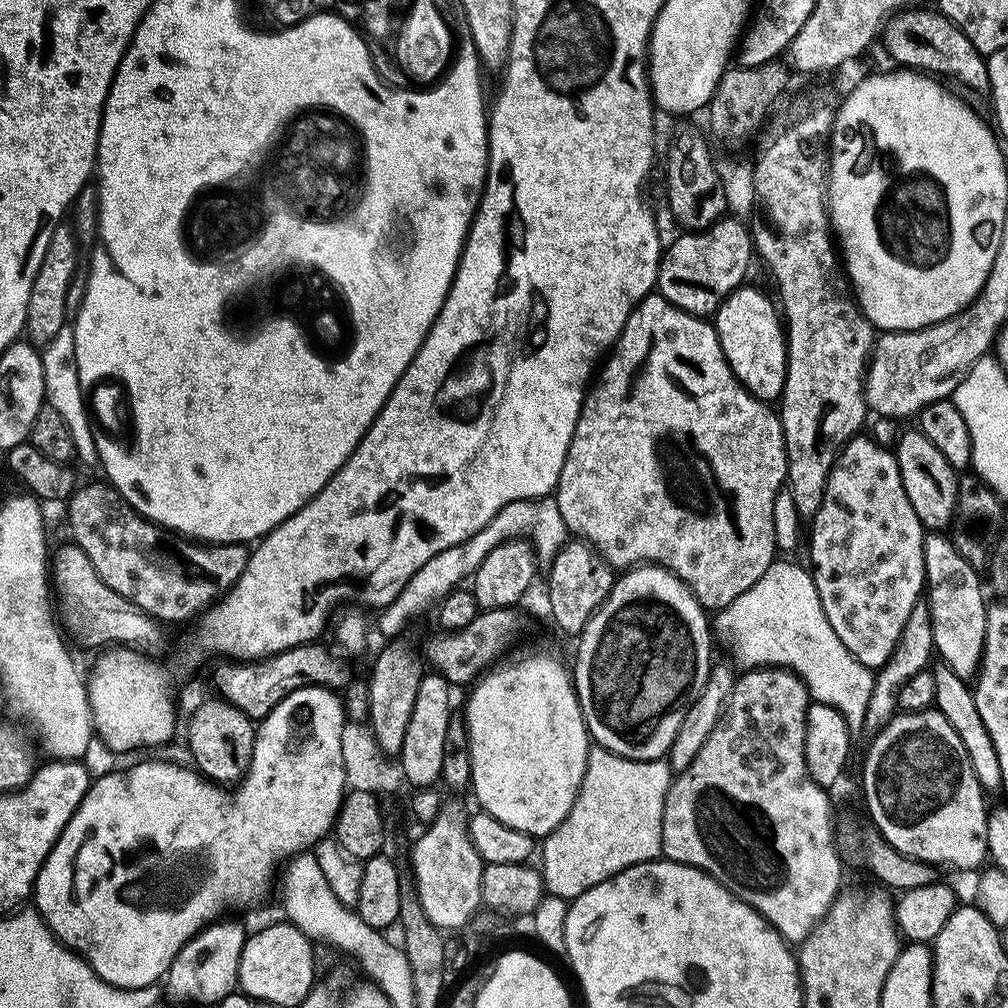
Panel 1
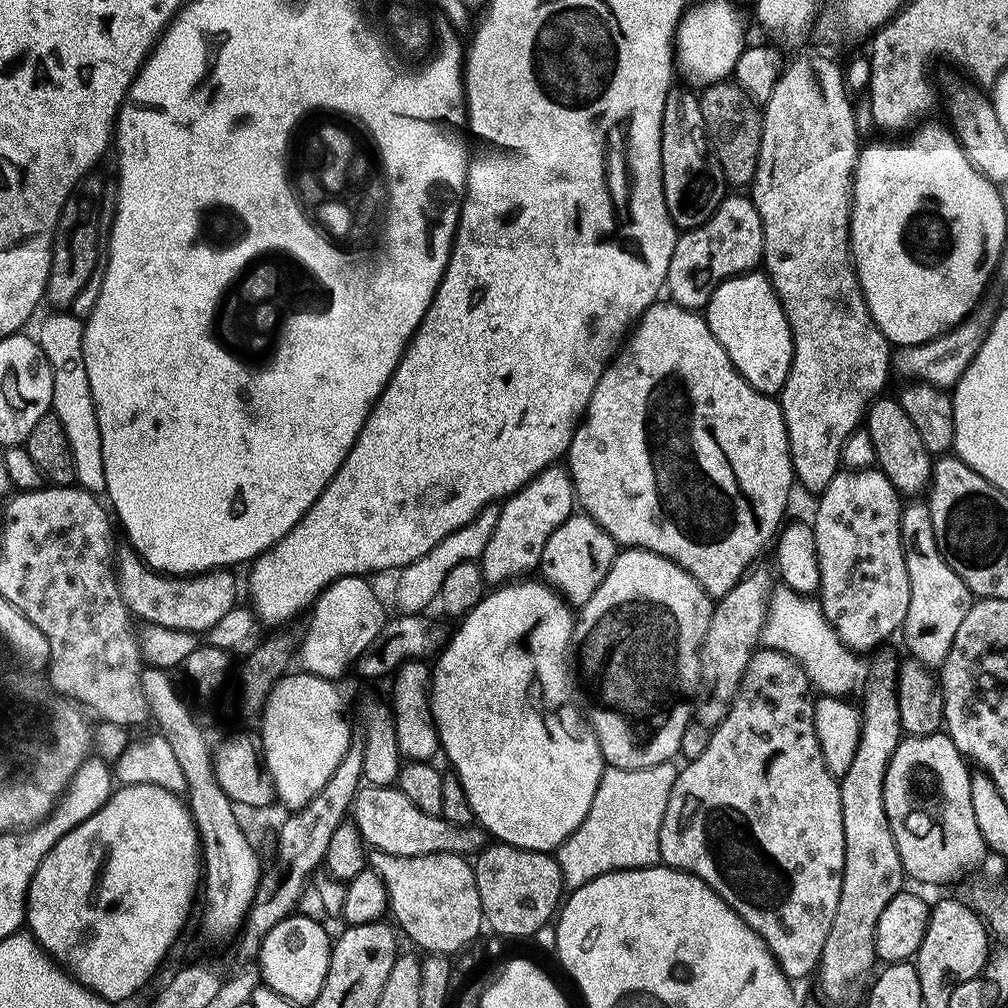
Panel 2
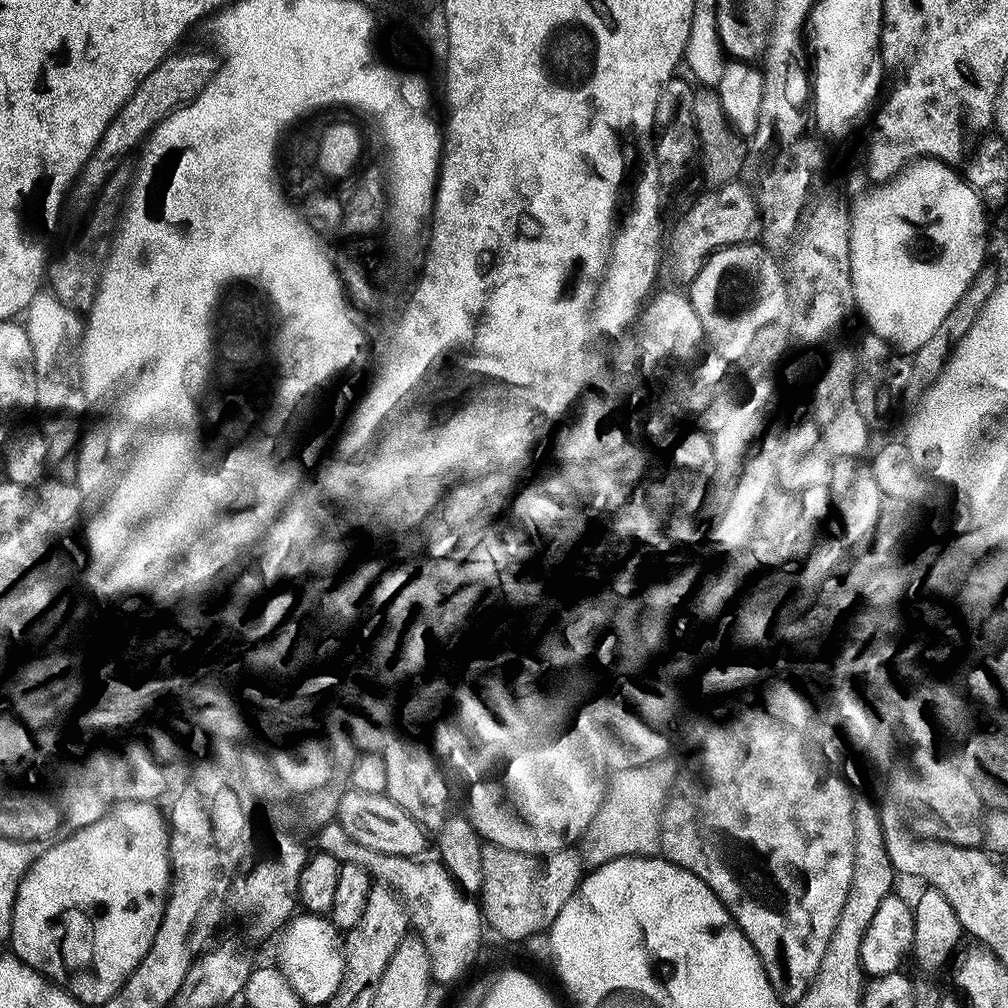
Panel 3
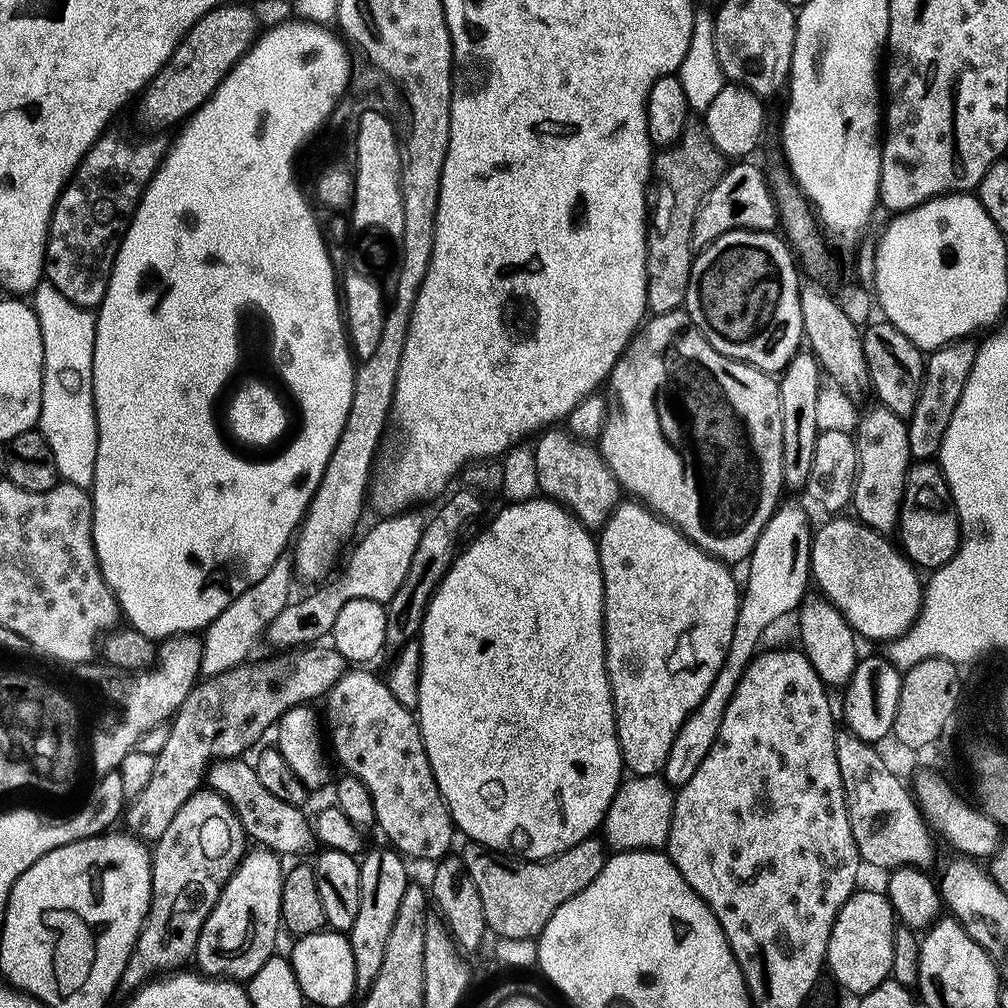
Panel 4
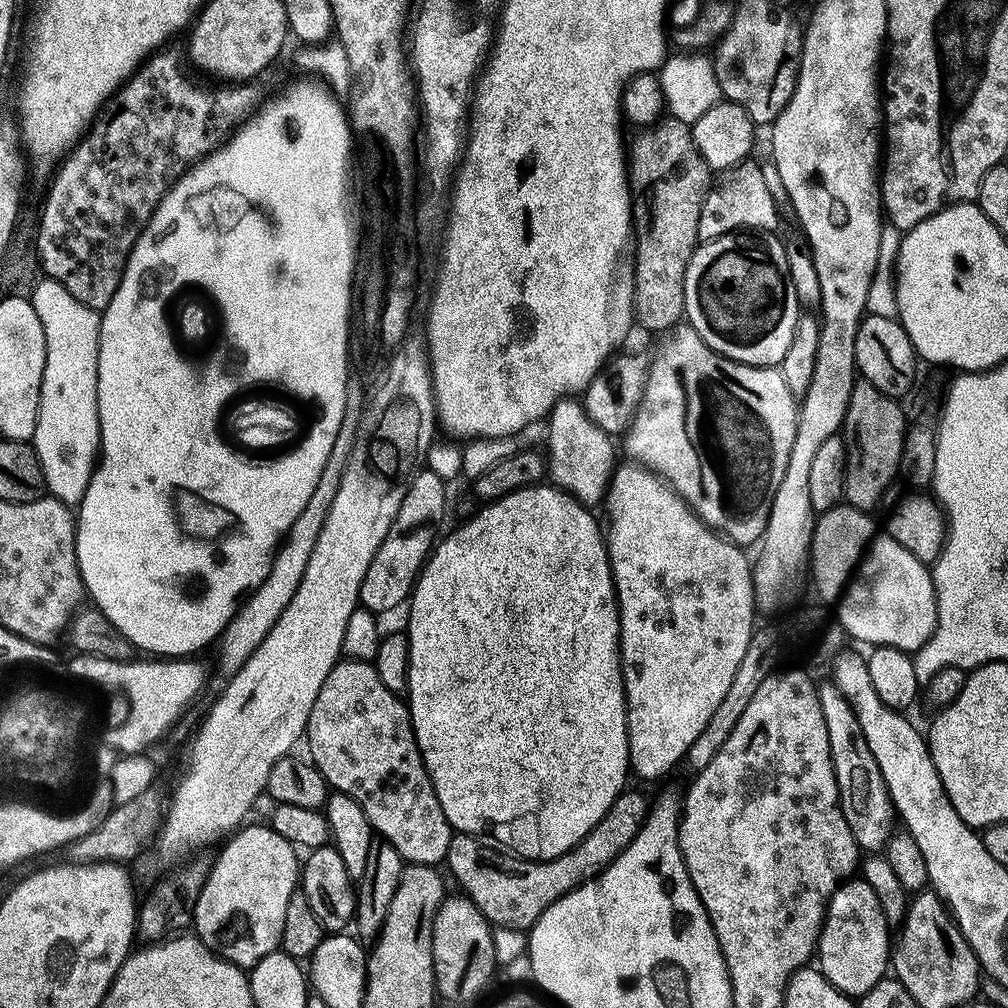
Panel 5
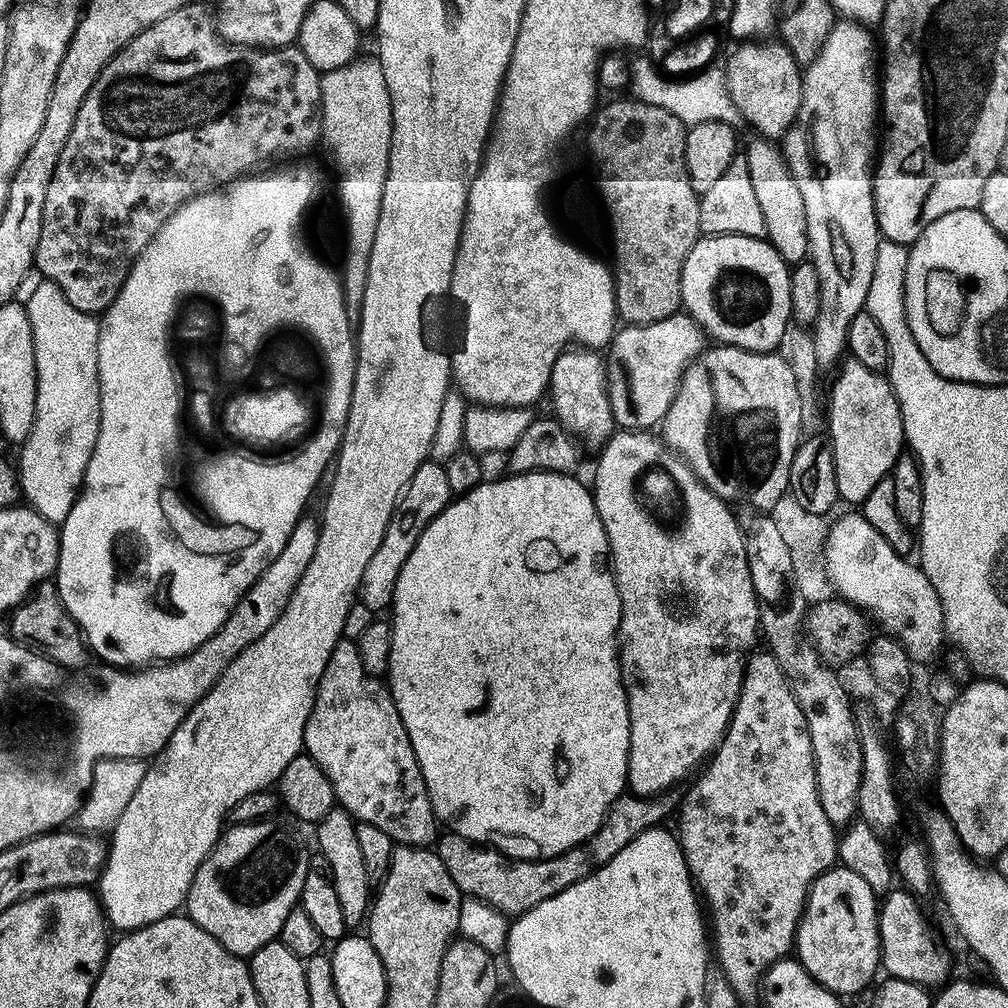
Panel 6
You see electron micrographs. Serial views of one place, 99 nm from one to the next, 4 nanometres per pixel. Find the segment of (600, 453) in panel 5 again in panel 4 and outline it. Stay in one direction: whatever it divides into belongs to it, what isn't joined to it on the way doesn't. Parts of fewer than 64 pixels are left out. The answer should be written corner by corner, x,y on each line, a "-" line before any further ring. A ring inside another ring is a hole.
548,430
534,444
537,458
537,482
545,497
563,504
589,530
599,530
608,523
622,496
622,487
614,478
599,447
576,439
568,430
-
545,435
545,436
544,436
-
544,436
544,437
543,437
-
620,496
620,497
619,497

